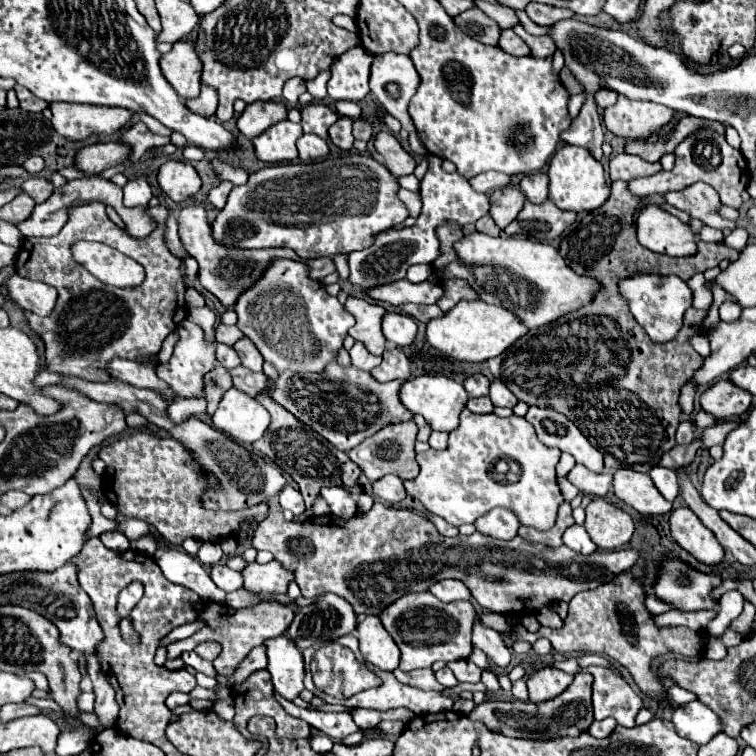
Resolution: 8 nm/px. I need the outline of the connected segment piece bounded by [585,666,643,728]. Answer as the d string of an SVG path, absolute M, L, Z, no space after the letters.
M589 666L585 668L593 674L593 710L595 718L603 720L607 716L615 718L621 726L635 726L635 716L643 708L641 696L619 676L607 668Z

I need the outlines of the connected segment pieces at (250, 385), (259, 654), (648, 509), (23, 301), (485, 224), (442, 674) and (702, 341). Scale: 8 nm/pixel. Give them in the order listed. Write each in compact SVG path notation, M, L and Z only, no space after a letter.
M237 366L231 370L233 386L249 396L257 396L267 386L267 376L263 372L251 372L245 366Z
M255 646L251 652L249 652L249 656L239 664L239 670L231 676L231 678L223 678L223 676L217 676L217 680L221 682L221 684L225 684L227 688L231 688L235 682L243 682L251 672L255 672L255 670L261 670L261 668L265 668L267 666L267 654L265 654L265 650L267 650L267 646Z
M621 468L613 478L615 496L633 506L639 514L669 514L671 502L667 502L661 492L655 488L649 474Z
M11 272L9 278L5 280L7 294L25 310L31 310L39 316L49 316L55 300L57 300L57 290L43 284L43 282L31 282L29 278L19 276L17 272Z
M485 214L479 222L475 222L477 230L479 232L485 232L485 234L491 234L491 236L501 236L501 228L493 222L493 218L489 214Z
M441 668L441 670L437 670L435 676L437 676L437 682L439 682L441 686L445 686L445 688L449 688L449 686L457 686L457 680L455 680L455 676L451 674L449 668Z
M697 335L690 339L692 347L704 358L711 354L710 344L707 338Z

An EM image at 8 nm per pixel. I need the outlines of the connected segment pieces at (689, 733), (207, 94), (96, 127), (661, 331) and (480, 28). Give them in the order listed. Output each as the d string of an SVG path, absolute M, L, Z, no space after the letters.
M689 702L673 710L671 722L683 738L691 738L697 744L709 742L717 732L721 732L719 718L701 702Z
M201 86L201 94L187 102L187 108L195 114L203 114L205 118L211 118L217 108L217 94L209 86Z
M53 102L53 128L69 140L85 140L89 134L113 134L131 120L131 110L113 106L91 106Z
M633 274L625 280L619 280L619 292L629 304L633 318L643 326L649 338L657 344L671 342L679 334L683 326L683 314L693 304L693 290L679 276Z
M471 8L471 10L455 16L453 22L457 24L459 30L469 34L471 38L475 38L483 44L489 44L489 46L497 46L501 28L497 26L497 22L487 18L479 8Z

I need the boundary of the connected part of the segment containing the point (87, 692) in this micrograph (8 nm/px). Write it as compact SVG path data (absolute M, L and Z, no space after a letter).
M85 676L83 680L81 680L81 690L83 690L83 694L79 696L79 710L81 712L93 712L93 700L95 700L95 696L93 696L93 690L91 690L91 686L85 686L85 684L91 684L91 680Z

